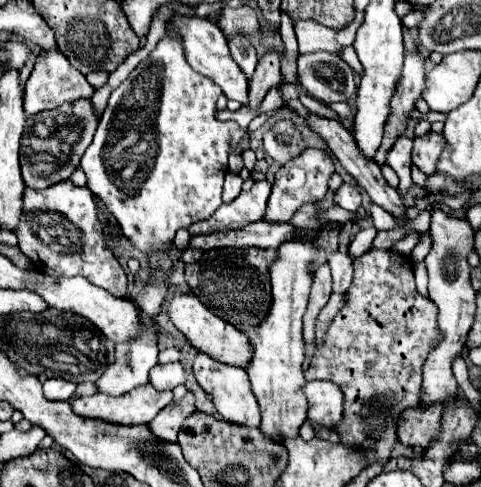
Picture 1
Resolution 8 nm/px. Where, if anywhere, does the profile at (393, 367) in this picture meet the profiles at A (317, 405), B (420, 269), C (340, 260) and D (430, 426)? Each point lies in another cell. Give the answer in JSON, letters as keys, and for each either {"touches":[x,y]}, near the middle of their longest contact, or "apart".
{"A":{"touches":[342,393]},"B":{"touches":[415,281]},"C":{"touches":[353,276]},"D":{"touches":[398,418]}}

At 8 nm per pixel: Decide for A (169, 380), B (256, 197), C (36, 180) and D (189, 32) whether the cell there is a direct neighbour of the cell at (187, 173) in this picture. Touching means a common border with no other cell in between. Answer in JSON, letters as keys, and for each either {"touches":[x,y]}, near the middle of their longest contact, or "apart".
{"A":{"touches":[149,371]},"B":{"touches":[204,218]},"C":{"touches":[90,142]},"D":{"touches":[188,62]}}

